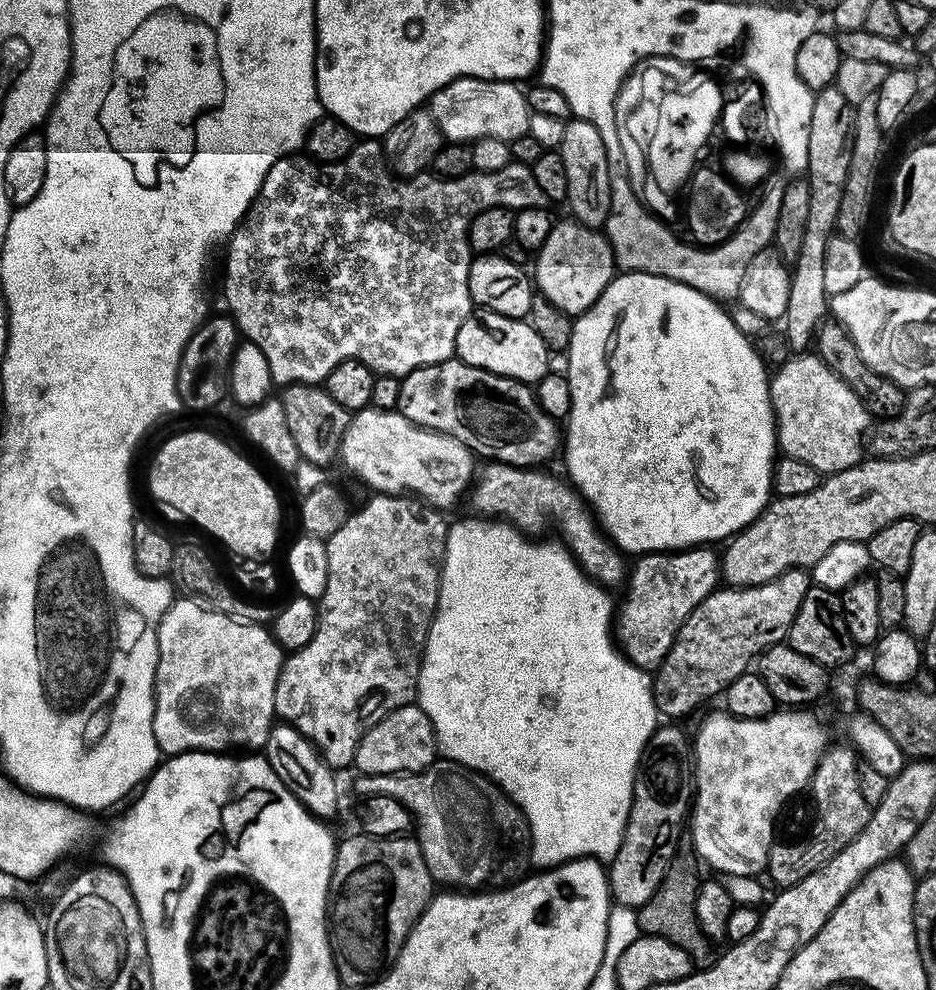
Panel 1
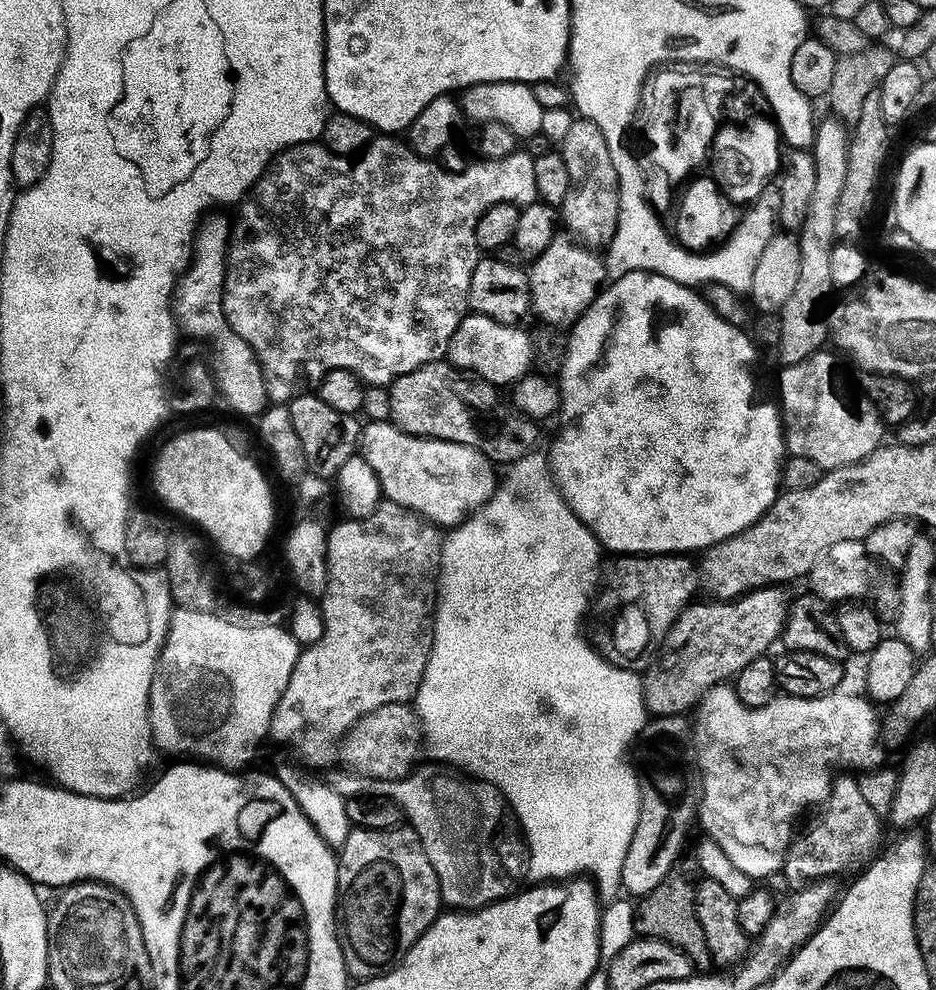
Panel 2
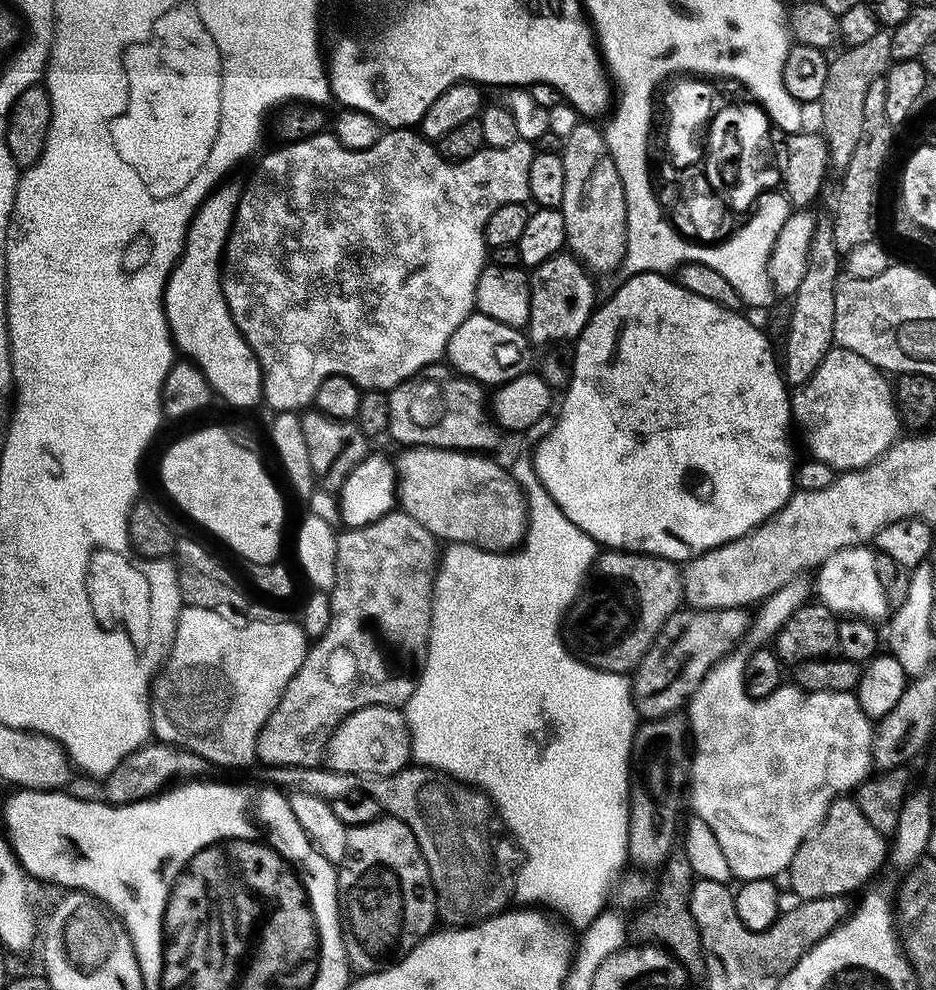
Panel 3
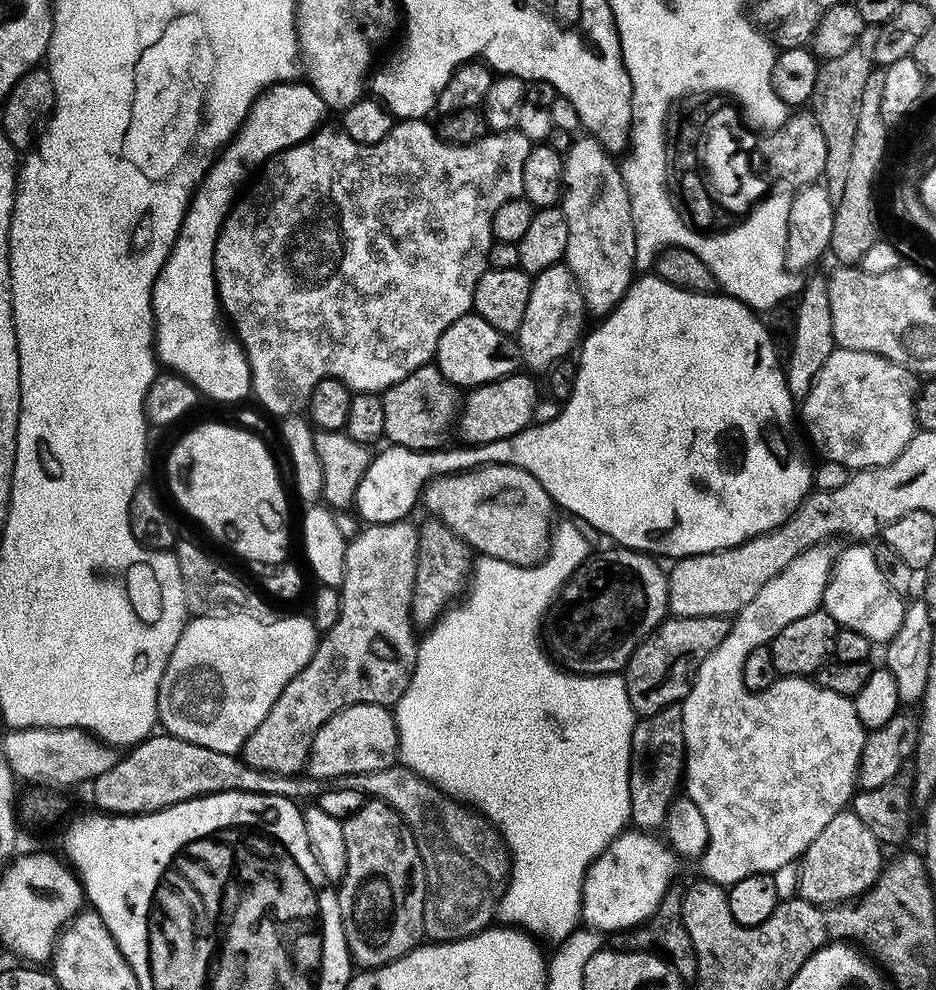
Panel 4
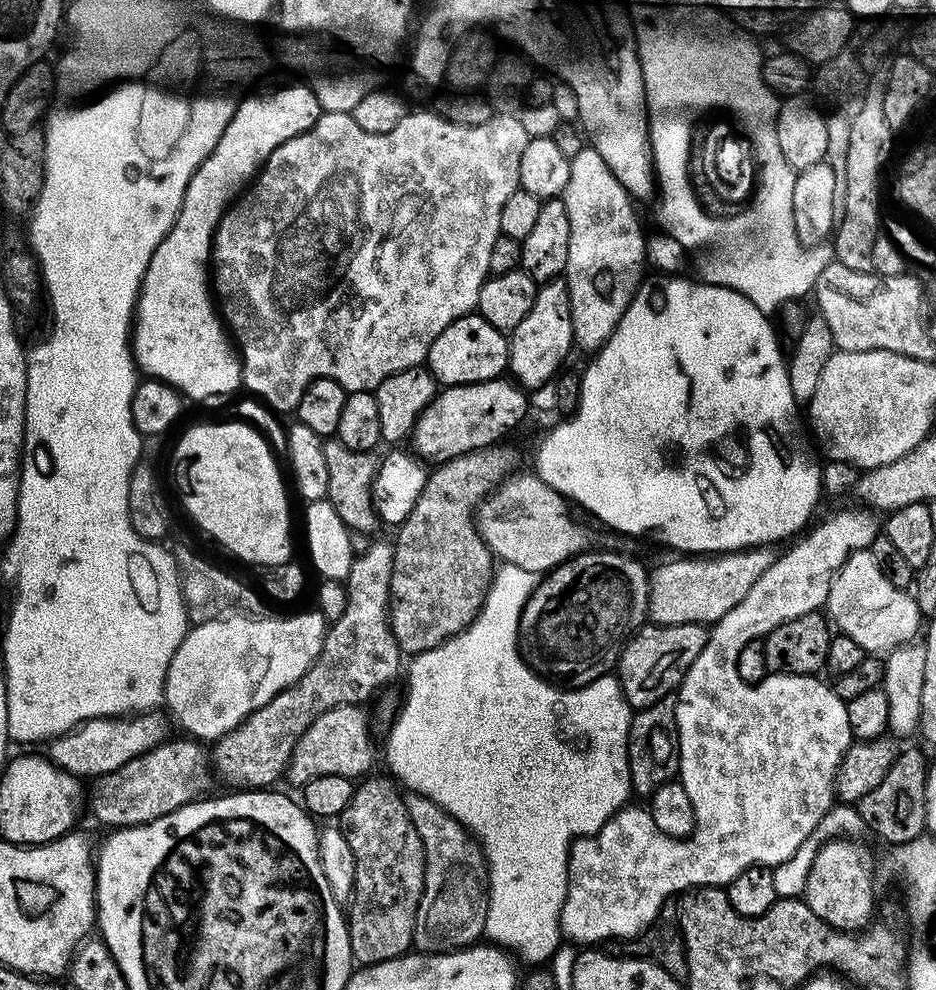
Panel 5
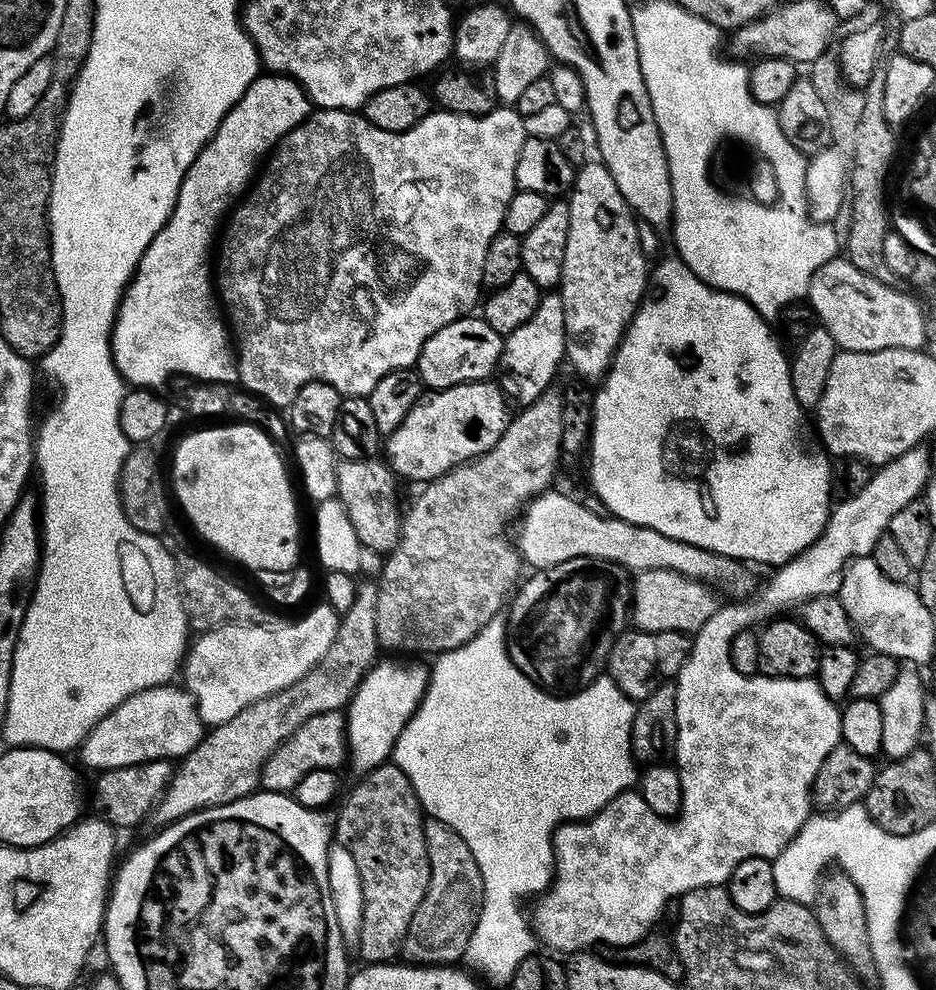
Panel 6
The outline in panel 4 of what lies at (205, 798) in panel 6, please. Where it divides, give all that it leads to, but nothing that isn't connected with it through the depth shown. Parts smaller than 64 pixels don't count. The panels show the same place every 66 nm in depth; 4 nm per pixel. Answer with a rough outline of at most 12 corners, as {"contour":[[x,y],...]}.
{"contour":[[417,525],[346,543],[338,622],[242,749],[294,776],[338,710],[416,665]]}

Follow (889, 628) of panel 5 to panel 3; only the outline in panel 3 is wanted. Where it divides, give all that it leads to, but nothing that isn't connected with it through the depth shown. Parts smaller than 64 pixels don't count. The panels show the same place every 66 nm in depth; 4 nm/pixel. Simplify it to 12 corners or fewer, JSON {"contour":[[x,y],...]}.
{"contour":[[871,547],[843,548],[815,571],[819,603],[887,621]]}

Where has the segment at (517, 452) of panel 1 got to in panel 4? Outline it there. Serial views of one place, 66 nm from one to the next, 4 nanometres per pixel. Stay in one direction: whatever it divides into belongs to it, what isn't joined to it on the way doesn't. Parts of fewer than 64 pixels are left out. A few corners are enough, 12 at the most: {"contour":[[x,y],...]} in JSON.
{"contour":[[429,362],[384,389],[389,445],[445,443],[462,392]]}

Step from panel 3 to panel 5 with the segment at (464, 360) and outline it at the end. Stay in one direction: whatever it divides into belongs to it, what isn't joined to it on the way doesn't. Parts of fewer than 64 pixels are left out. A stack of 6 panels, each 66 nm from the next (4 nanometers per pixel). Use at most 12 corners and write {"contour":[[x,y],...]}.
{"contour":[[479,314],[450,322],[428,351],[440,386],[505,375],[509,337]]}

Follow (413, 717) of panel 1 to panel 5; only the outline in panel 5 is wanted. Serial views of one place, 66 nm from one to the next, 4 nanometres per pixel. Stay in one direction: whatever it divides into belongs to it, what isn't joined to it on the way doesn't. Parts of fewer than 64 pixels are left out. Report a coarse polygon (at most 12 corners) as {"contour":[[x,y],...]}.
{"contour":[[358,704],[310,722],[286,780],[360,778],[378,748]]}

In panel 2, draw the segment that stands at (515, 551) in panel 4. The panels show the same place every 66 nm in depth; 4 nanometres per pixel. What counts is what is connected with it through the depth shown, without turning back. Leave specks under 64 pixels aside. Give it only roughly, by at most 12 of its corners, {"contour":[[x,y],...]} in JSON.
{"contour":[[363,425],[391,503],[444,530],[498,487],[474,446]]}

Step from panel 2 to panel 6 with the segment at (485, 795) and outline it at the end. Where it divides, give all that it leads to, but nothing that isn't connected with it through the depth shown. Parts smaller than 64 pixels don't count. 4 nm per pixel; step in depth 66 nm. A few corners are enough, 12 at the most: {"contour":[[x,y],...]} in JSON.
{"contour":[[428,818],[430,882],[402,956],[463,961],[482,874],[470,846]]}

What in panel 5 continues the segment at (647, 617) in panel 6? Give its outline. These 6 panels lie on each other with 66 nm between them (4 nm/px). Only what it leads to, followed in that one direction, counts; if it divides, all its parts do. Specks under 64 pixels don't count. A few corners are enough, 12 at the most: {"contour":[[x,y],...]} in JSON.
{"contour":[[761,546],[651,569],[652,624],[716,624],[770,570]]}

